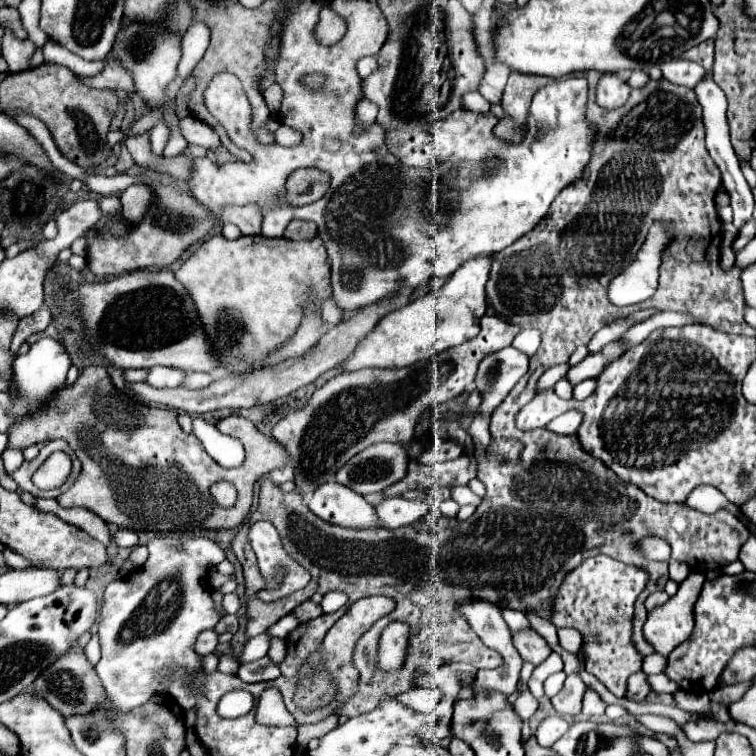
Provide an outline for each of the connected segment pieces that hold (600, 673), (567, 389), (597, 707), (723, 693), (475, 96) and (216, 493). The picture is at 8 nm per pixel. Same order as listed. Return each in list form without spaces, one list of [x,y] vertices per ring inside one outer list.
[[[593,556],[591,560],[593,564],[589,564],[587,558],[563,580],[561,590],[553,602],[553,620],[555,626],[571,626],[583,634],[587,672],[605,684],[611,694],[623,698],[627,678],[641,670],[643,656],[631,642],[631,616],[635,598],[645,588],[648,575],[639,568],[627,566],[609,556]]]
[[[566,375],[554,385],[554,391],[558,397],[565,400],[569,400],[573,397],[573,387],[567,380]]]
[[[587,686],[585,698],[583,698],[581,716],[583,716],[583,718],[599,718],[599,716],[605,714],[605,708],[607,708],[607,704],[603,702],[603,698],[601,698],[593,688]]]
[[[741,682],[741,684],[733,684],[733,686],[717,686],[715,690],[711,690],[709,692],[709,698],[713,700],[713,702],[717,702],[717,704],[721,704],[723,708],[727,708],[727,706],[731,706],[733,702],[737,702],[743,694],[745,694],[745,690],[751,686],[751,682]]]
[[[469,92],[463,96],[463,106],[471,112],[489,112],[489,102],[479,92]]]
[[[215,482],[211,486],[211,494],[221,508],[229,508],[237,502],[237,490],[231,482]]]

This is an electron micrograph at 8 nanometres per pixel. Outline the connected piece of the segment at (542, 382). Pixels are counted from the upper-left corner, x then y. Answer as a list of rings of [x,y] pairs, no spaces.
[[[555,366],[551,370],[547,370],[539,380],[537,380],[537,392],[539,390],[545,390],[545,388],[551,388],[555,384],[555,380],[565,372],[565,366]]]

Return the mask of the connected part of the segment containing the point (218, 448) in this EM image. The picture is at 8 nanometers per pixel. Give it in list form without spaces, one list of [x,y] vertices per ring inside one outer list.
[[[203,418],[193,420],[193,434],[203,442],[207,454],[223,468],[235,468],[243,462],[245,452],[237,438],[221,434],[213,424]]]

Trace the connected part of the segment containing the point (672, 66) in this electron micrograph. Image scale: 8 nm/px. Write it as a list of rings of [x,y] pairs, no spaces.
[[[671,60],[663,64],[663,76],[679,86],[689,86],[695,88],[697,82],[701,82],[701,78],[705,78],[705,68],[697,62],[691,60]]]

